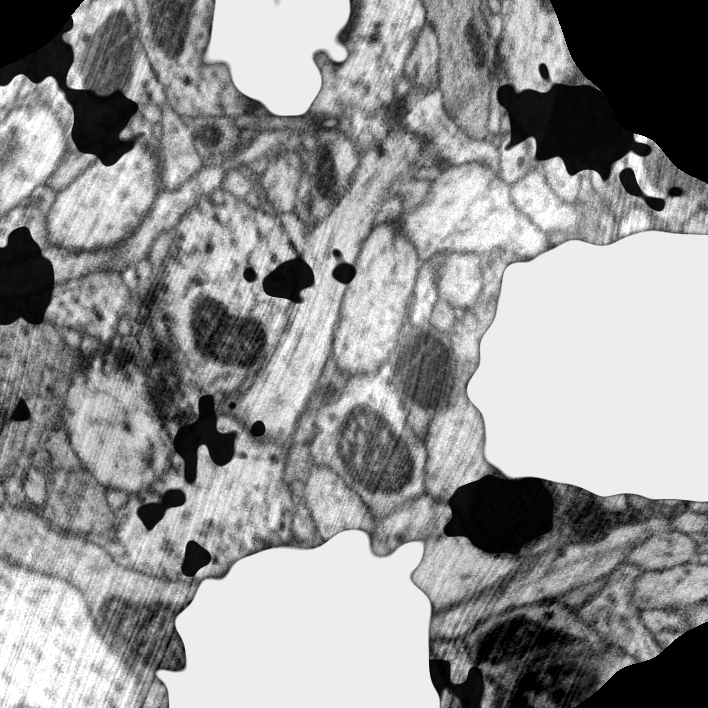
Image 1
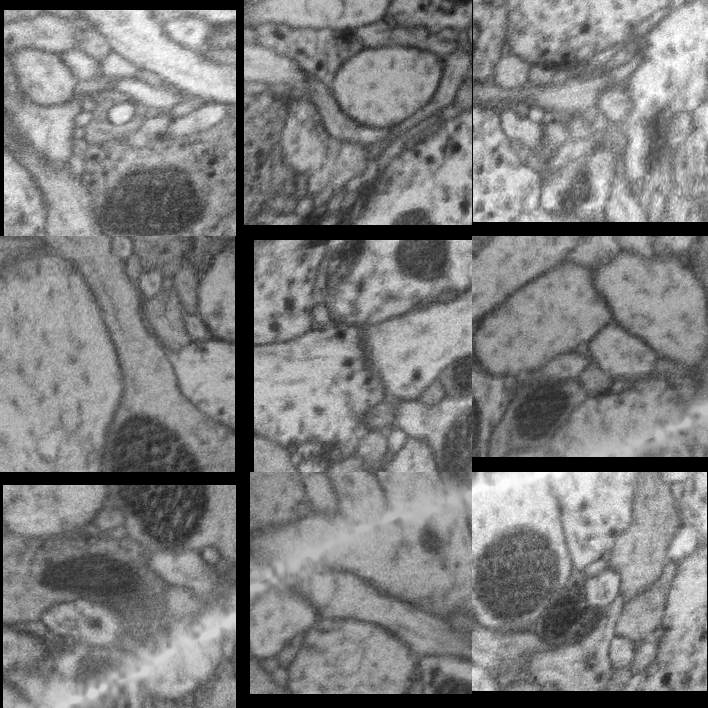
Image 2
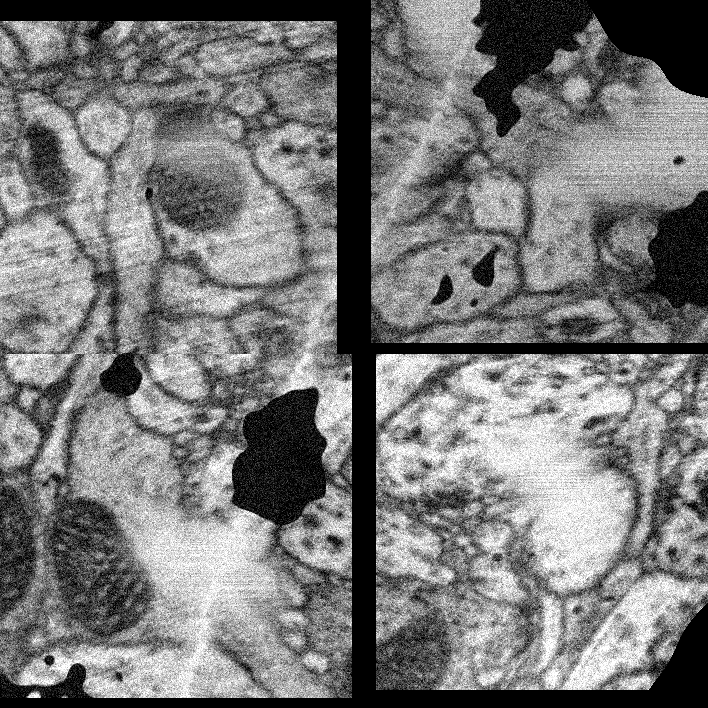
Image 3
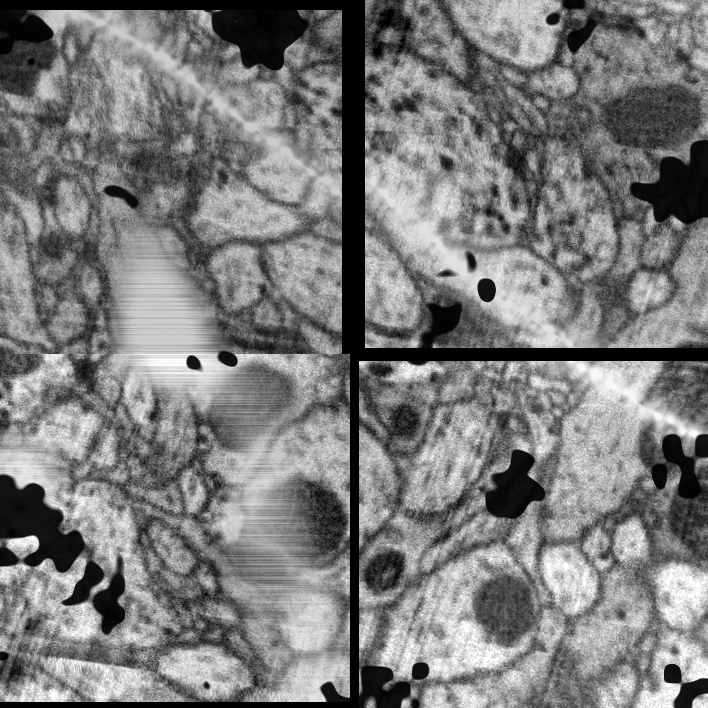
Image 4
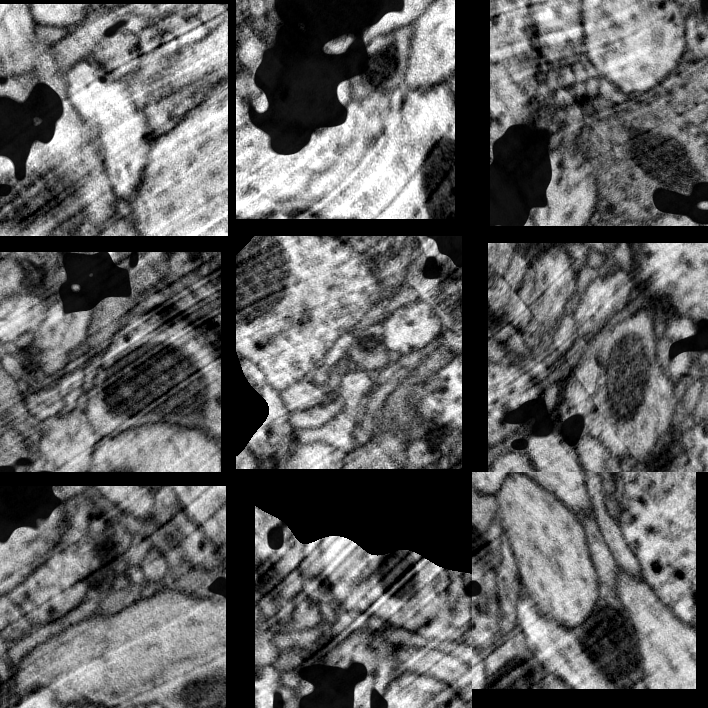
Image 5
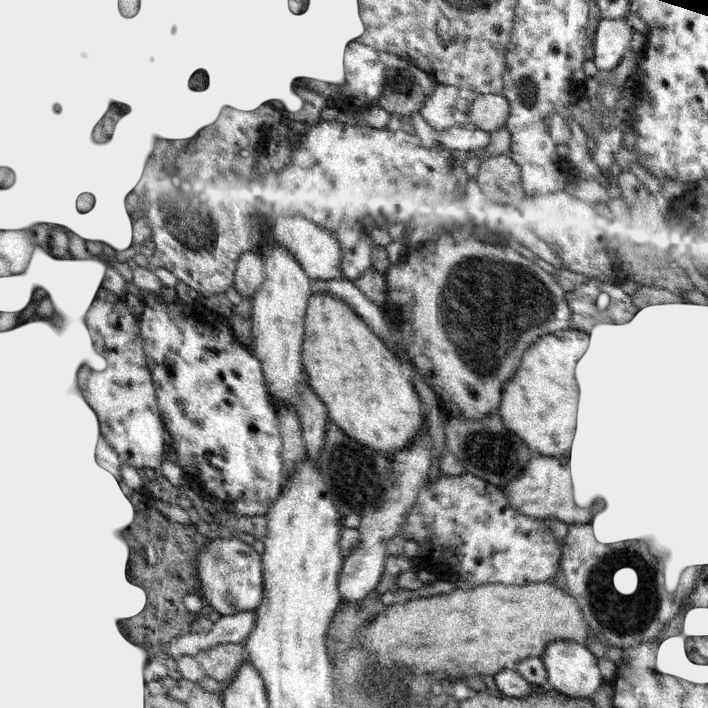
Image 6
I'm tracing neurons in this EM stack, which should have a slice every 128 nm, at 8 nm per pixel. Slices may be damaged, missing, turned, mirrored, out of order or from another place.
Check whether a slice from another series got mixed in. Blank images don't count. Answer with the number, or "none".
none

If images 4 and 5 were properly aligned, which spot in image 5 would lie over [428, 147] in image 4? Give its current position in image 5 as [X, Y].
[683, 521]

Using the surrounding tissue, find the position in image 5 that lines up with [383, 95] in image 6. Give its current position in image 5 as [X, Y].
[395, 347]

